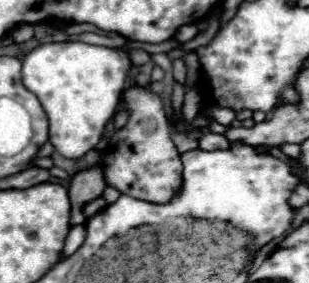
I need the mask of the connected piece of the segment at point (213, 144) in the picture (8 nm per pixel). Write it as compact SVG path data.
M205 133L199 139L199 149L203 151L217 151L217 149L229 149L231 141L225 139L223 135L213 135L213 133Z

